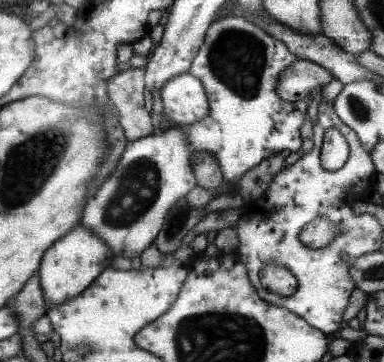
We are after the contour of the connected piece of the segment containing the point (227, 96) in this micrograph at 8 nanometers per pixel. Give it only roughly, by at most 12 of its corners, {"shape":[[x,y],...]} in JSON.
{"shape":[[243,16],[213,22],[190,73],[209,116],[187,128],[224,180],[299,151],[278,93],[298,56]]}

